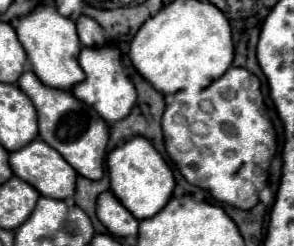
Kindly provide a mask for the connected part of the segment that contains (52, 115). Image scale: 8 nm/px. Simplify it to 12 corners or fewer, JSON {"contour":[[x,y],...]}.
{"contour":[[25,71],[39,137],[85,179],[103,177],[107,123]]}

